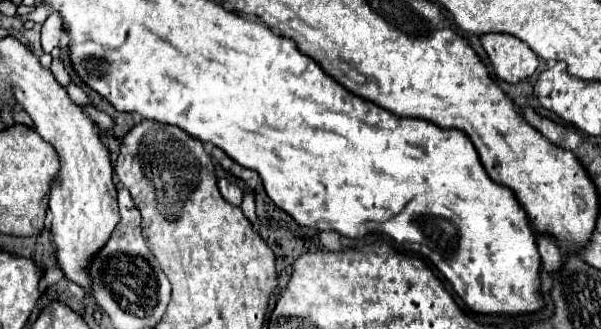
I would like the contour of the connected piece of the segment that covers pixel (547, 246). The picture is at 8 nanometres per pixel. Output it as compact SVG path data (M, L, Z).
M537 236L537 246L539 246L539 254L541 254L541 260L543 260L543 270L553 274L557 272L557 268L561 268L563 264L563 254L557 250L555 242L549 240L547 236Z

